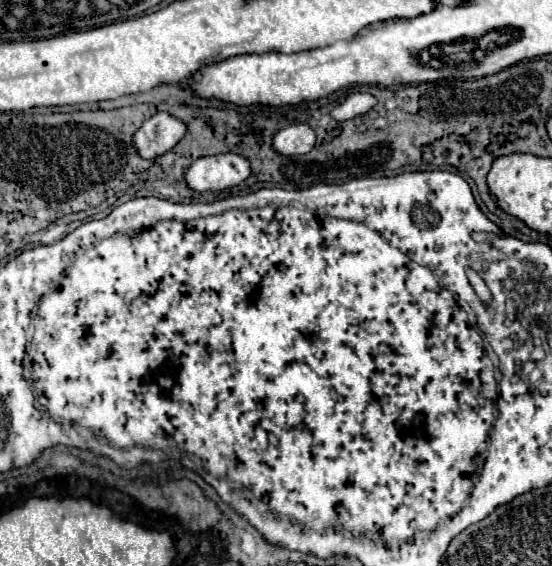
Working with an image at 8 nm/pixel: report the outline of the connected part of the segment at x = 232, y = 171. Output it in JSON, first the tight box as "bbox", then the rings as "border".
{"bbox":[186,153,250,191],"border":[[[222,153],[196,159],[186,171],[186,183],[194,191],[224,191],[250,177],[250,161],[238,153]]]}

